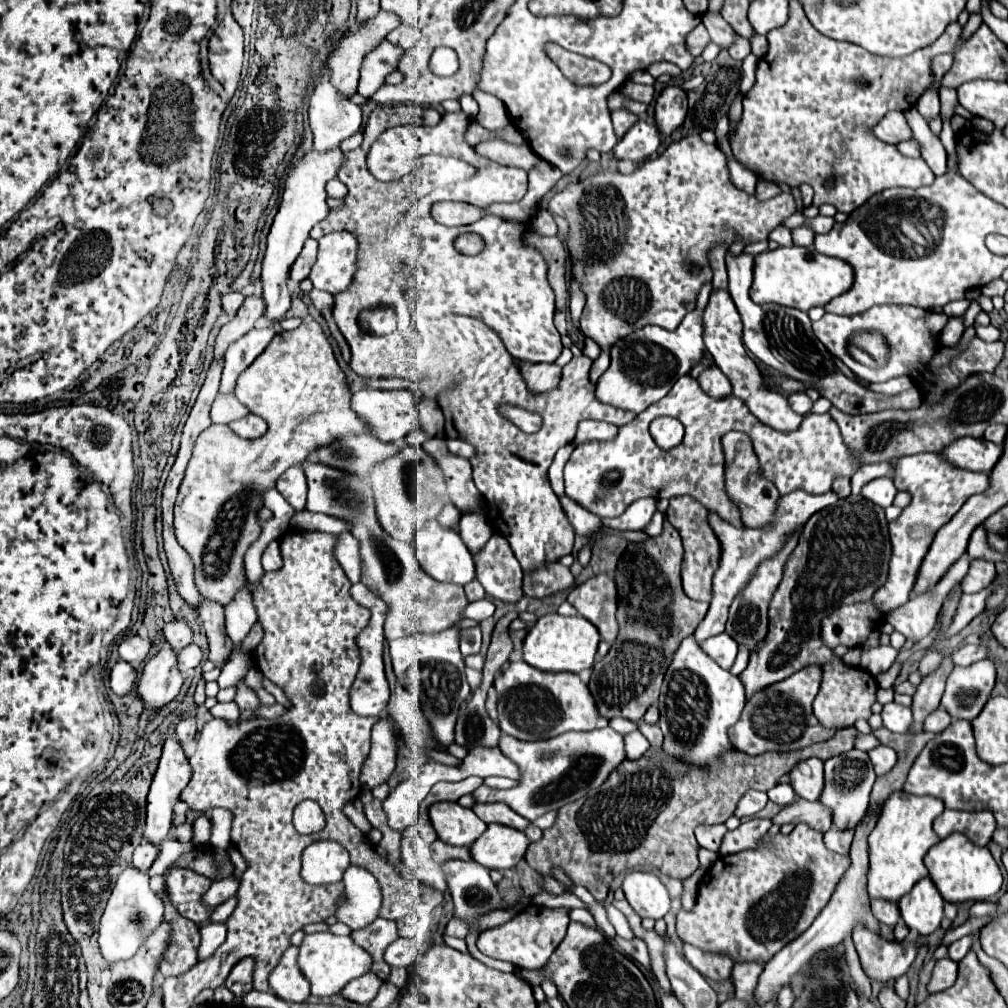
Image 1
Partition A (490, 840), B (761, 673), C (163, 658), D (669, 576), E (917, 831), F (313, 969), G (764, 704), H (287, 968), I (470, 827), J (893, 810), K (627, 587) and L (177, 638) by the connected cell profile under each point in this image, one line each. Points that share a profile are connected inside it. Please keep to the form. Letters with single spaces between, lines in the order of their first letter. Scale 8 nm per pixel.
A
B
C
D K
E J
F
G
H
I
L

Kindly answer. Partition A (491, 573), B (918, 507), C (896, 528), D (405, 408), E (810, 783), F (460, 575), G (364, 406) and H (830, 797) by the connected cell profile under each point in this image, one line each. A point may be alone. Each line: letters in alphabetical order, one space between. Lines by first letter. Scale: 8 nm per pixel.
A
B C
D G
E
F
H

